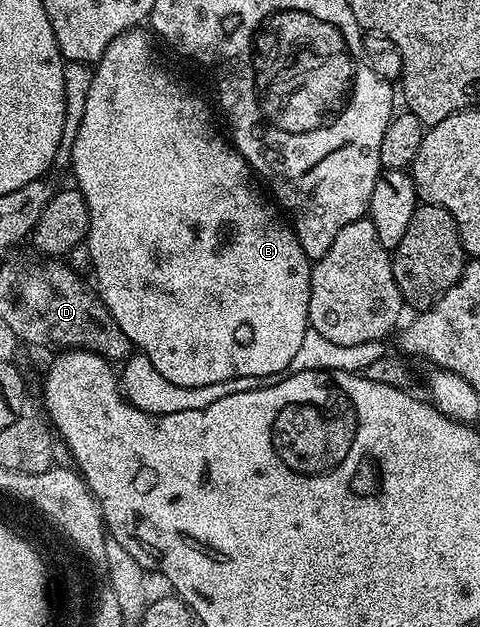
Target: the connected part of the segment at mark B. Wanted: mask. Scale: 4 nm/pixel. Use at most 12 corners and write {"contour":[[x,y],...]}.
{"contour":[[145,29],[68,146],[172,384],[281,375],[311,259]]}

